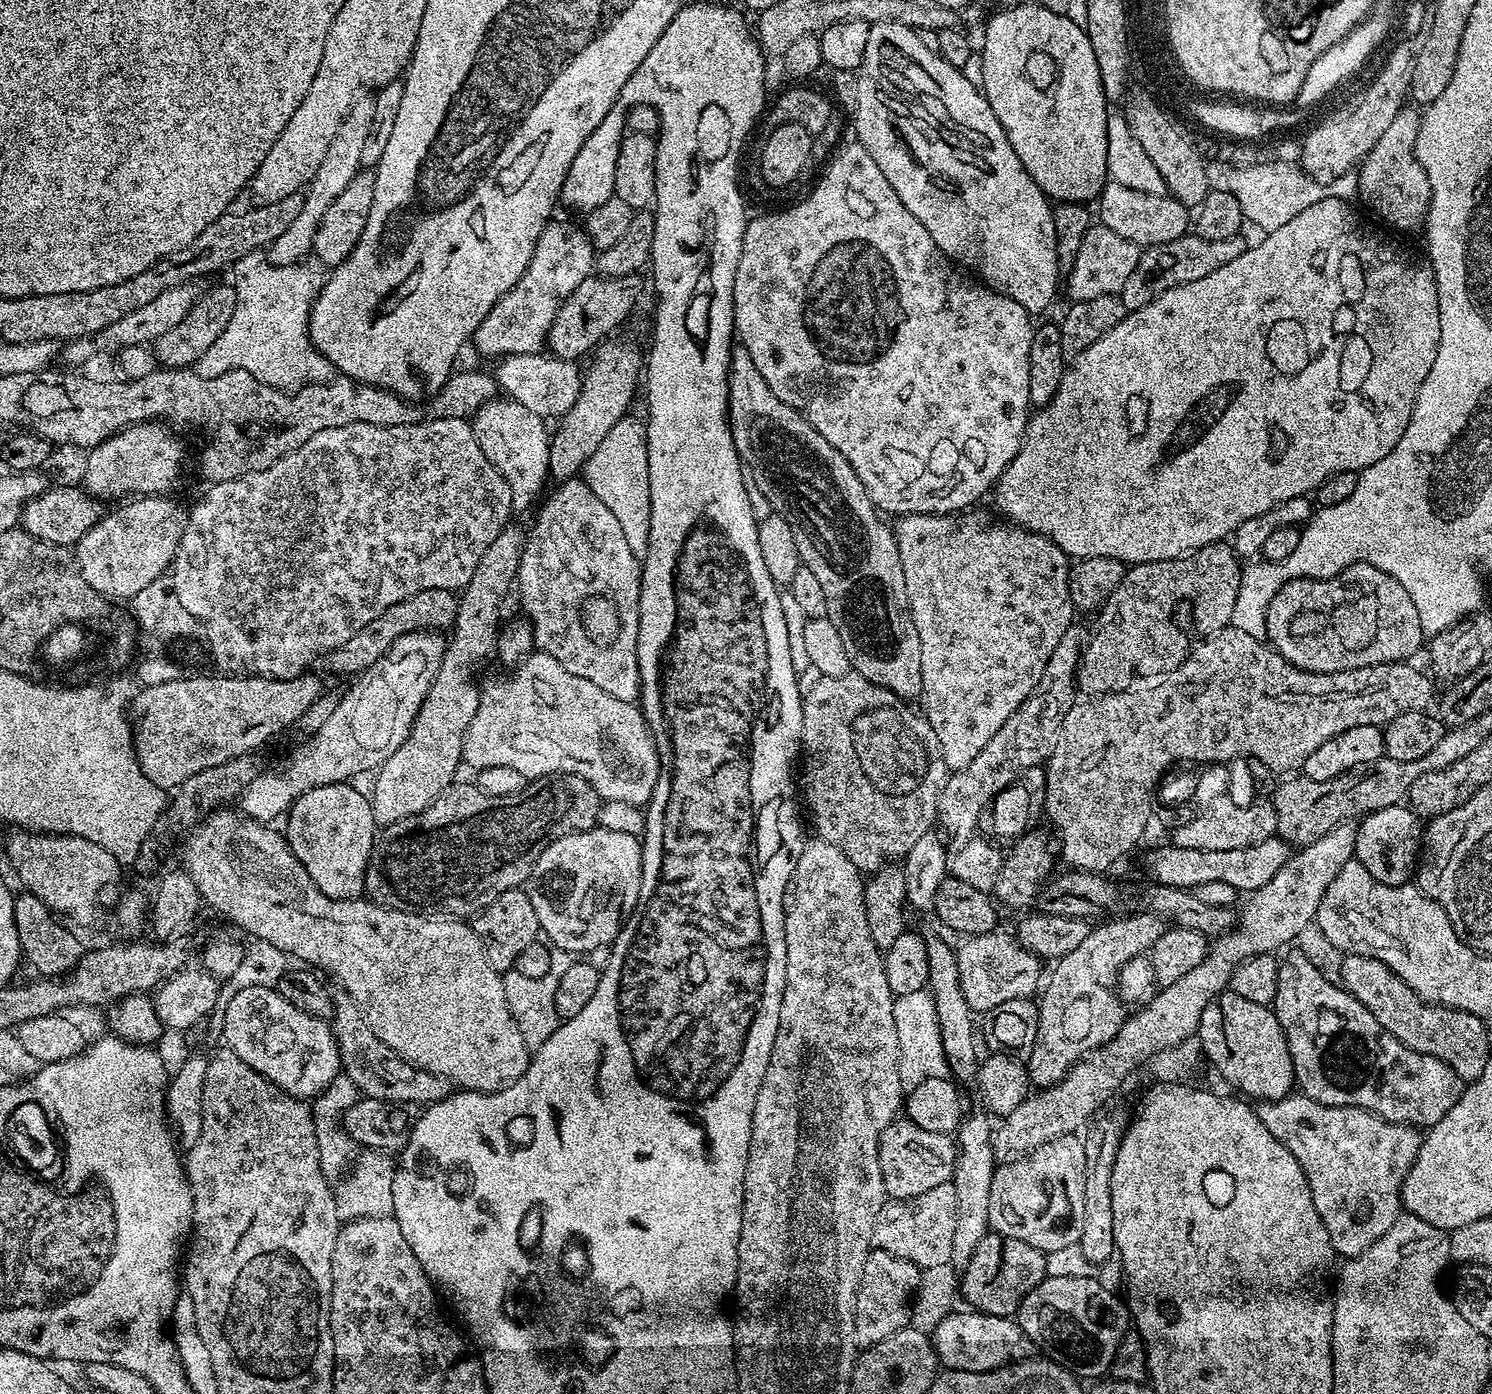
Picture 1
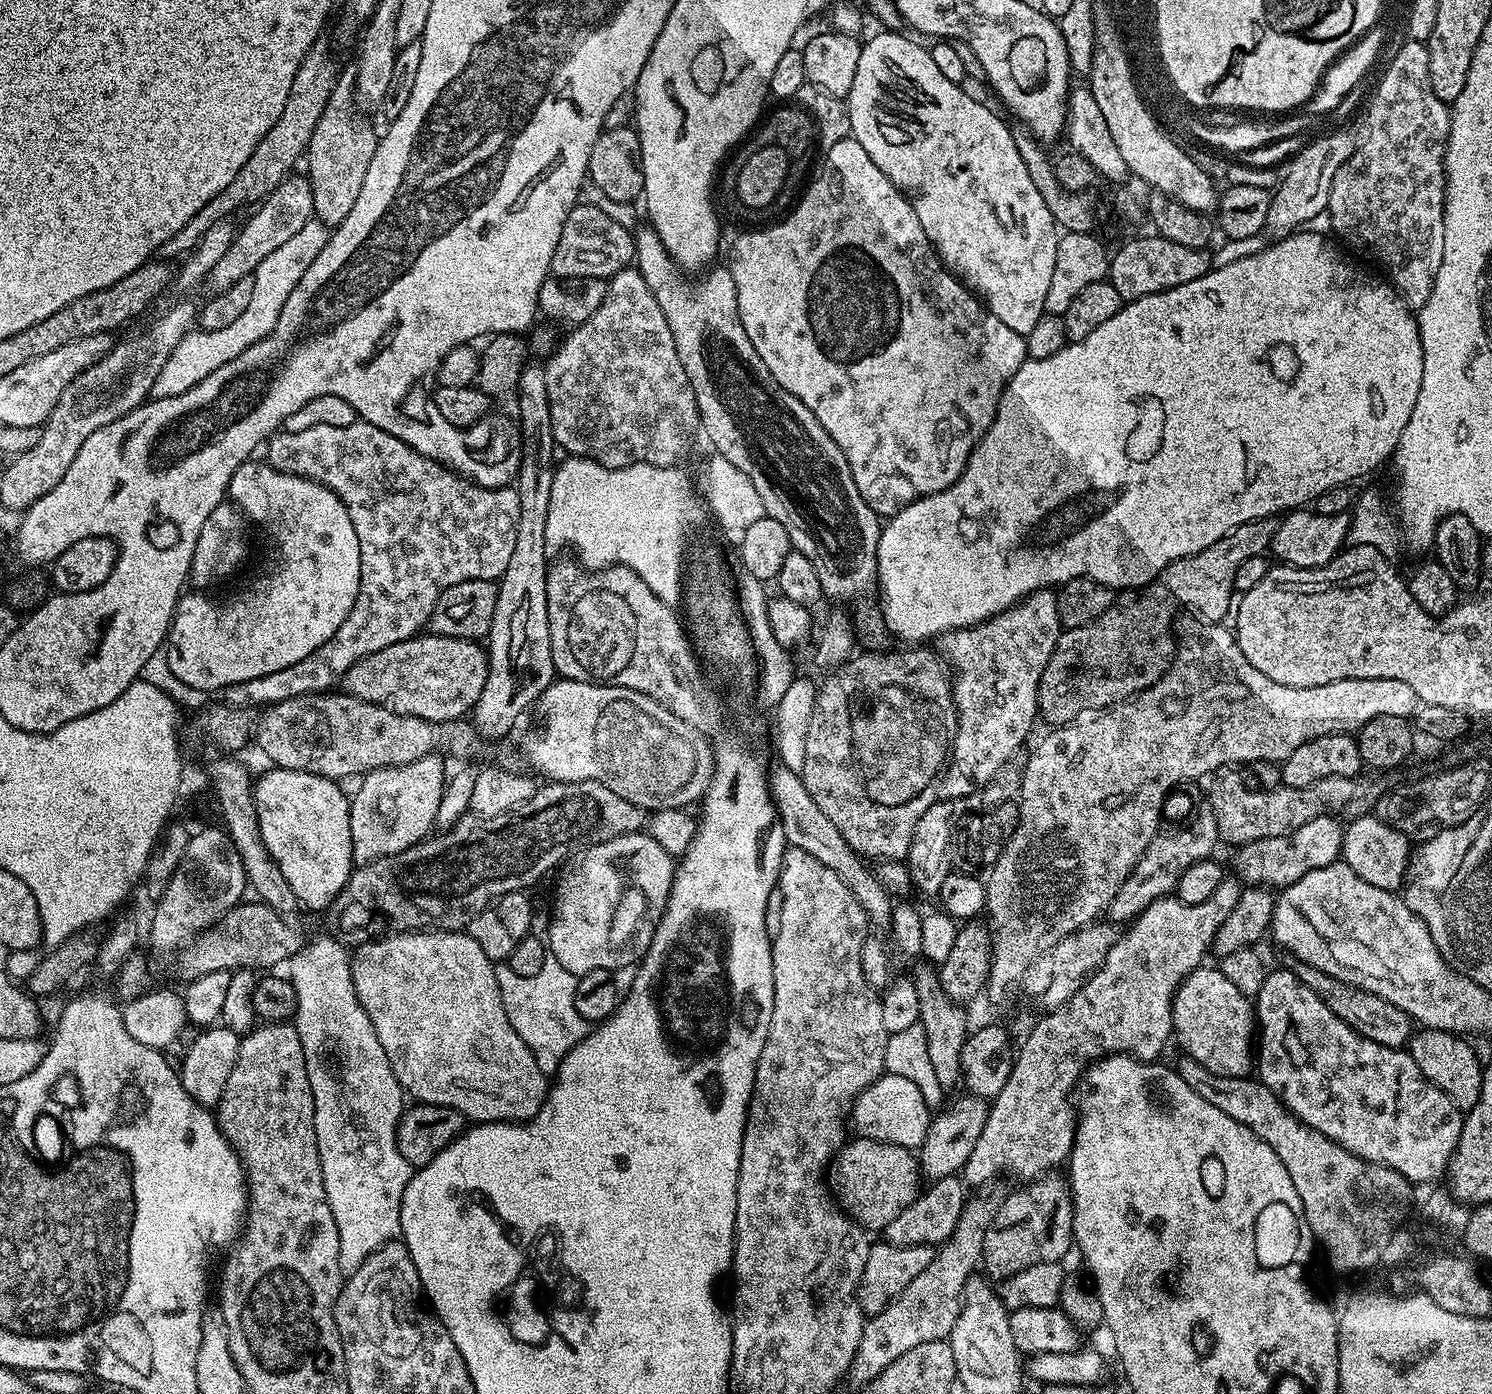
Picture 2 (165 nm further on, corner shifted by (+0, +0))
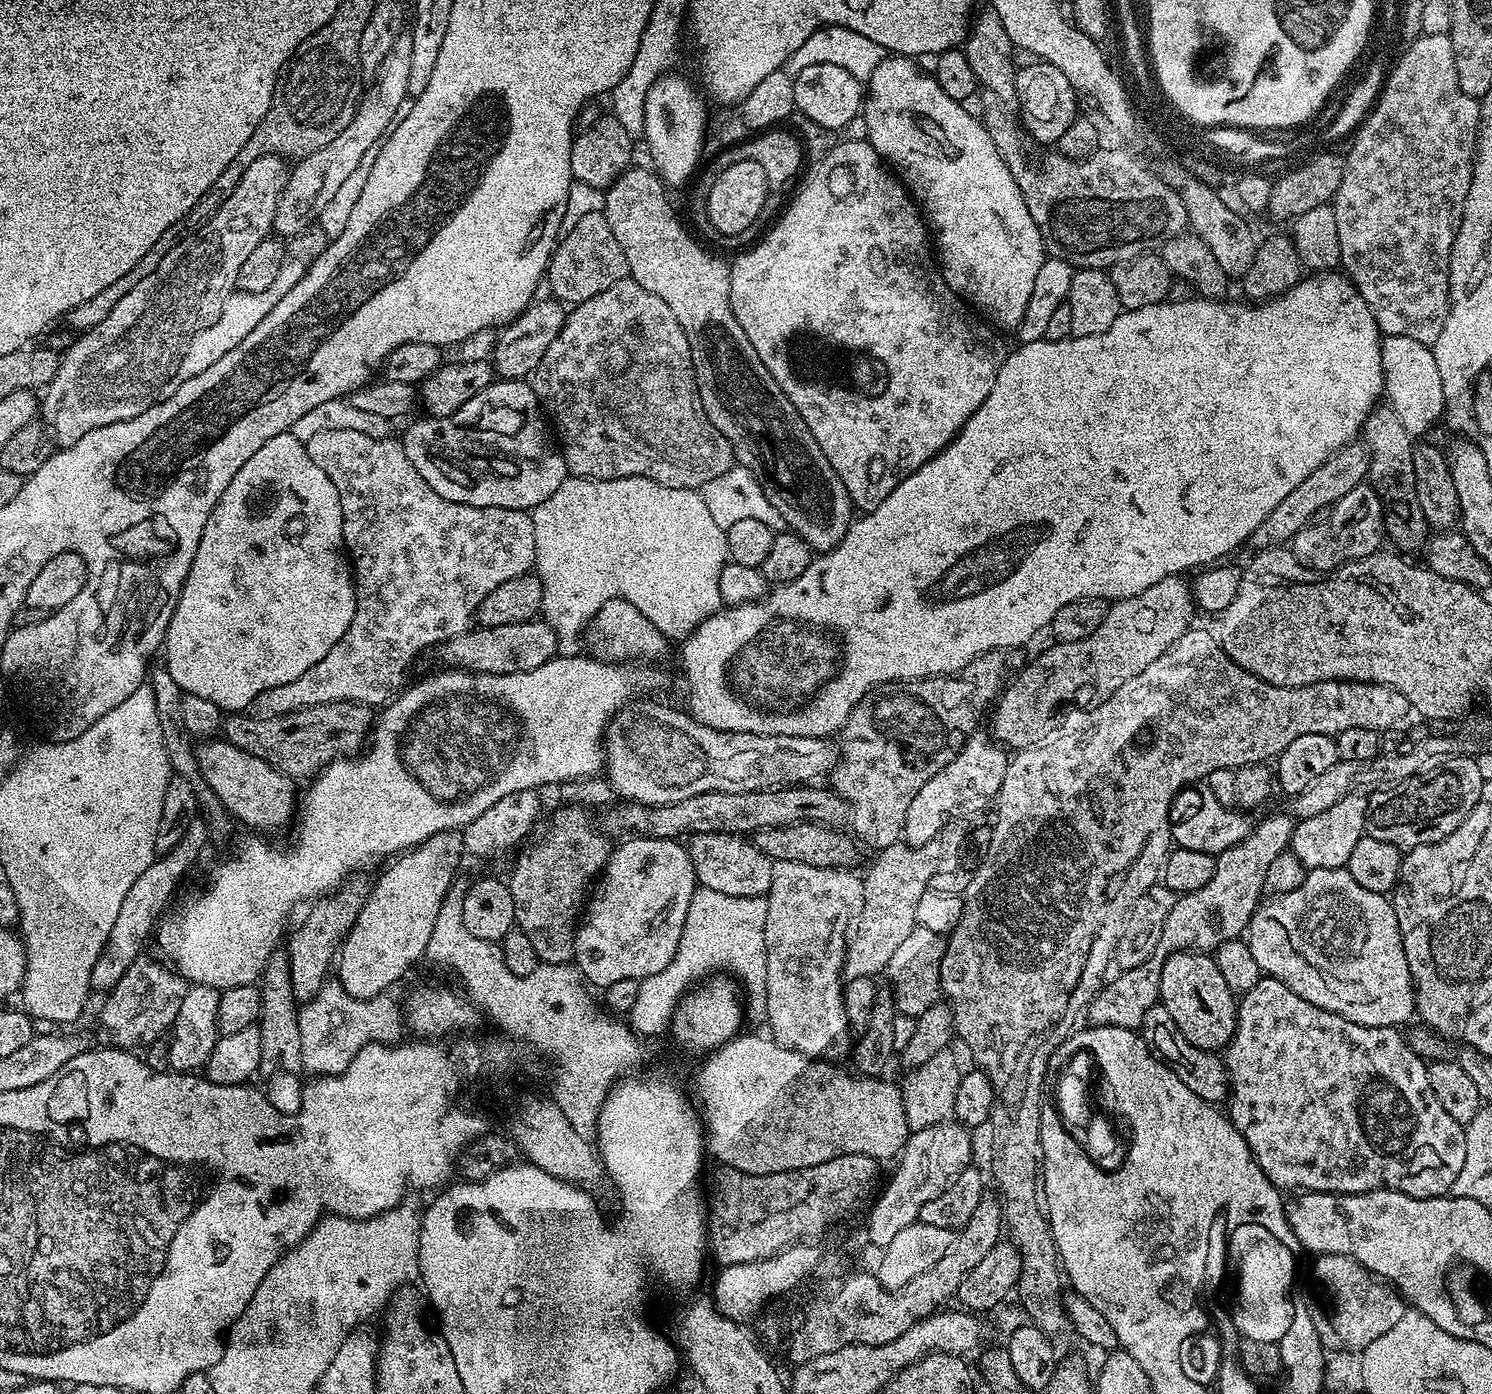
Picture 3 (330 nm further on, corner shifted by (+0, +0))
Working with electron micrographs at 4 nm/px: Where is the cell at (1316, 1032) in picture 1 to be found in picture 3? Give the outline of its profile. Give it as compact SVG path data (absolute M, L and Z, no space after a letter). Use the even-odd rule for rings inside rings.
M1264 976L1258 982L1258 986L1254 986L1254 990L1239 997L1236 1009L1236 1032L1226 1049L1226 1071L1230 1077L1230 1099L1226 1104L1226 1115L1232 1121L1232 1125L1240 1131L1242 1138L1246 1138L1252 1156L1276 1189L1296 1188L1295 1190L1305 1192L1351 1194L1373 1192L1375 1188L1389 1188L1414 1198L1434 1198L1451 1193L1454 1178L1458 1178L1458 1174L1462 1174L1462 1166L1468 1164L1465 1125L1454 1122L1454 1118L1450 1118L1450 1114L1442 1110L1438 1098L1434 1098L1434 1090L1430 1090L1428 1064L1411 1049L1407 1039L1398 1033L1396 1028L1362 1026L1330 1010L1322 1010L1306 1002L1306 998L1294 994L1294 990L1290 990L1272 976Z

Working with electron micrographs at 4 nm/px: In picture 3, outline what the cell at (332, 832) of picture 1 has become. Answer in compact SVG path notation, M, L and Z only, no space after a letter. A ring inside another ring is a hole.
M208 738L201 744L204 745L196 748L200 776L237 821L240 819L248 830L260 834L269 834L275 828L293 823L298 808L298 792L296 796L297 785L291 777L268 765L262 758L232 745L225 738Z

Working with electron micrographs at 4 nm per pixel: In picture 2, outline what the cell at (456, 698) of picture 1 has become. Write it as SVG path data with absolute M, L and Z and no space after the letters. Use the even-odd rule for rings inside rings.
M433 754L409 764L390 765L363 774L356 793L350 796L353 865L368 864L383 856L398 854L433 831L438 802L442 802L446 783L446 771L439 758Z

